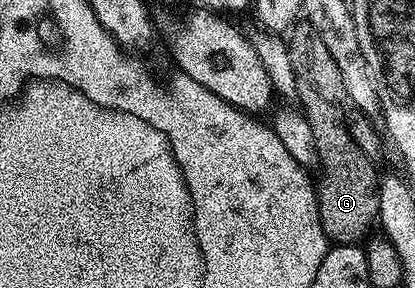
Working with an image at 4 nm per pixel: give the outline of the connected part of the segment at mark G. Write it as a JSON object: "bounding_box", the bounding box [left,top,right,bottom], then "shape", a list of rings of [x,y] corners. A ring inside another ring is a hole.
{"bounding_box":[287,21,380,244],"shape":[[[299,21],[290,28],[289,36],[291,40],[287,43],[287,59],[291,62],[291,75],[293,86],[299,94],[298,104],[305,114],[309,125],[313,129],[313,141],[315,148],[319,151],[319,163],[321,168],[327,173],[323,184],[320,182],[317,187],[319,197],[319,216],[323,222],[323,231],[326,232],[328,240],[332,244],[341,243],[358,244],[359,238],[367,231],[370,223],[376,222],[379,214],[379,197],[377,188],[379,185],[380,172],[375,171],[371,164],[371,159],[355,144],[355,139],[351,136],[351,131],[347,128],[347,115],[343,112],[344,105],[348,102],[345,91],[345,84],[341,79],[341,72],[337,69],[337,64],[333,61],[332,54],[327,46],[321,41],[320,34],[313,25],[306,21]]]}

